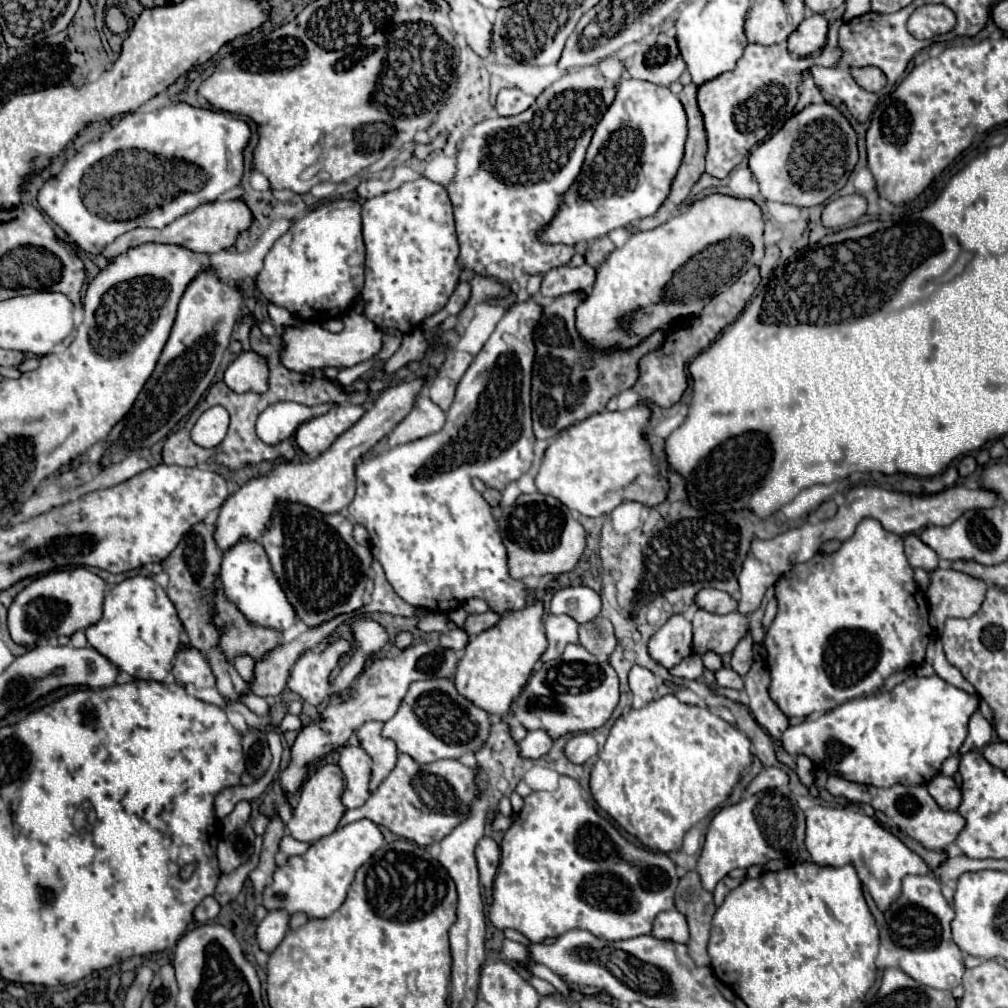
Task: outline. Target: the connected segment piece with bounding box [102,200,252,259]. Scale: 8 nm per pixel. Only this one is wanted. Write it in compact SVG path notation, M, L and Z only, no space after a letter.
M228 200L228 202L208 202L208 204L202 204L198 206L196 210L176 218L174 222L170 222L168 226L164 226L162 230L156 230L156 228L134 228L126 234L122 234L120 238L117 238L113 244L106 246L102 255L108 259L113 259L116 256L134 248L134 246L140 246L140 244L148 244L148 242L156 242L156 244L176 244L176 246L184 246L192 252L206 252L206 254L212 254L212 252L218 252L218 250L224 250L228 246L232 246L238 238L238 234L246 228L250 228L252 224L252 214L248 210L248 206L242 202L242 200Z

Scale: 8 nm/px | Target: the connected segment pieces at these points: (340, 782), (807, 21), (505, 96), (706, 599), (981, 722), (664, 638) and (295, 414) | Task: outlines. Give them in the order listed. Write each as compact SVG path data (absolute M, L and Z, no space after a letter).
M324 764L316 772L312 772L300 786L298 804L292 810L292 818L286 824L290 834L300 842L316 842L328 834L332 834L344 814L344 804L340 800L344 792L344 776L336 764Z
M812 14L800 22L800 26L788 36L788 52L792 56L810 56L824 48L828 32L828 20L822 14Z
M508 88L498 94L496 112L500 116L516 116L516 114L528 110L532 104L534 104L534 96L522 92L522 90L516 90L516 88Z
M702 588L702 592L694 596L694 602L698 608L714 614L728 614L738 606L728 592L718 592L714 588Z
M980 712L972 714L968 726L970 726L970 732L968 732L968 736L960 748L962 754L966 754L974 748L984 748L990 742L990 734L992 734L992 724Z
M682 614L670 616L670 620L650 636L648 652L652 660L664 668L676 666L692 654L692 624Z
M276 402L260 414L256 432L262 442L278 444L286 438L292 438L300 424L304 424L306 420L310 420L318 414L324 414L330 408L332 408L332 404L320 404L320 406L308 408L308 406L302 406L296 402Z

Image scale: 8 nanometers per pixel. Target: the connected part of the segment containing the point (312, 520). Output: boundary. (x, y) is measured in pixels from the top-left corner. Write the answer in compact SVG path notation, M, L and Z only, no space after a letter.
M282 502L276 506L272 526L260 538L260 544L264 546L268 560L272 564L272 572L282 584L282 590L286 592L286 598L290 600L298 620L308 628L316 628L318 624L324 624L340 614L356 612L364 606L362 596L366 592L366 574L372 566L372 554L368 548L354 542L352 524L342 514L324 516L308 506Z

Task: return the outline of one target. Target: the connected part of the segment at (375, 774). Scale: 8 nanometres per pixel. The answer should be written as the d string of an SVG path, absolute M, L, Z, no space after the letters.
M366 722L356 730L360 746L374 760L370 790L378 788L378 784L392 772L396 766L396 744L390 738L382 738L382 722Z

